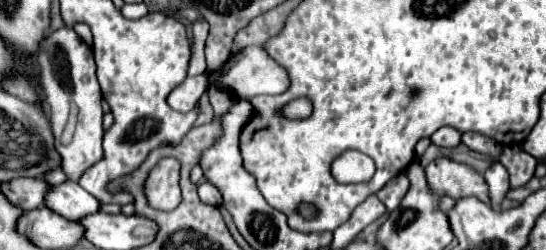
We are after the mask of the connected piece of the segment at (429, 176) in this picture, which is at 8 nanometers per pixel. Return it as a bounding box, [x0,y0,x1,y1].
[426,157,490,203]

